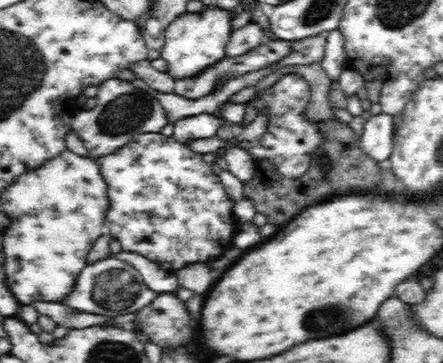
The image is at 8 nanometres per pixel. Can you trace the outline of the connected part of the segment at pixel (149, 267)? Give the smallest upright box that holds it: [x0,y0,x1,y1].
[111,251,180,294]

